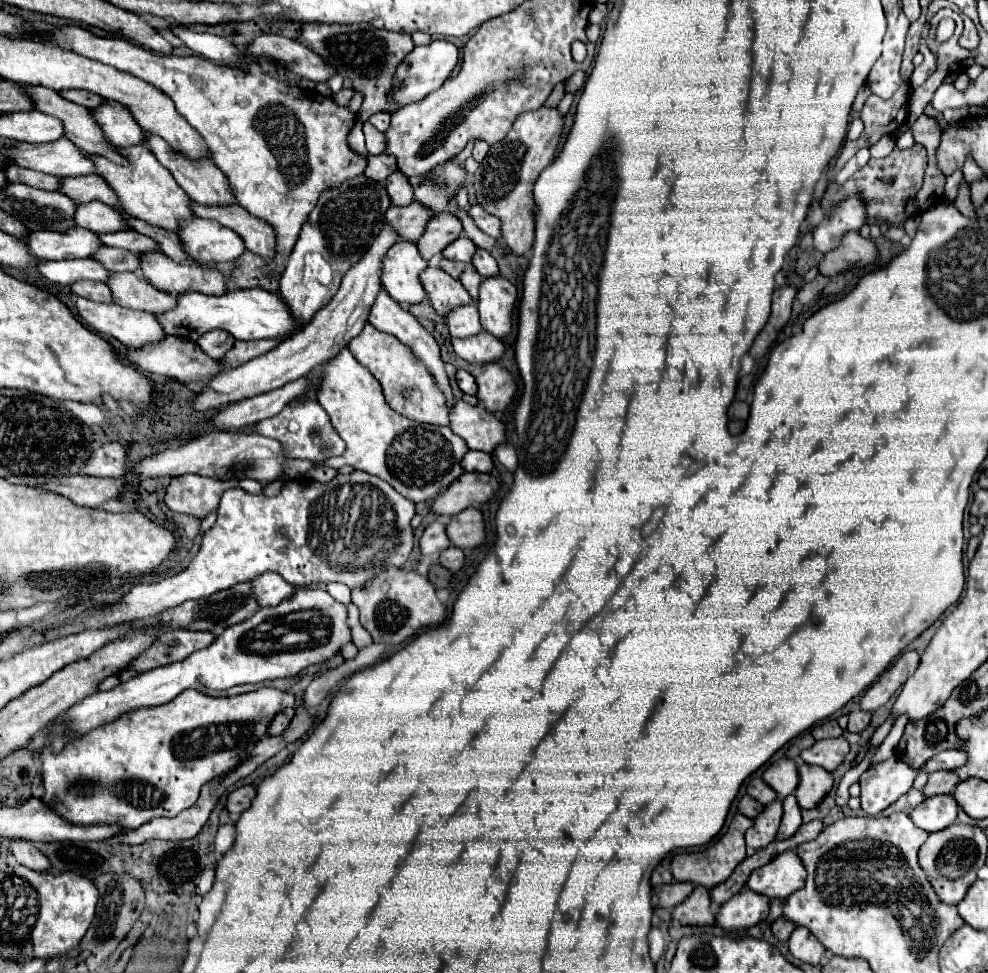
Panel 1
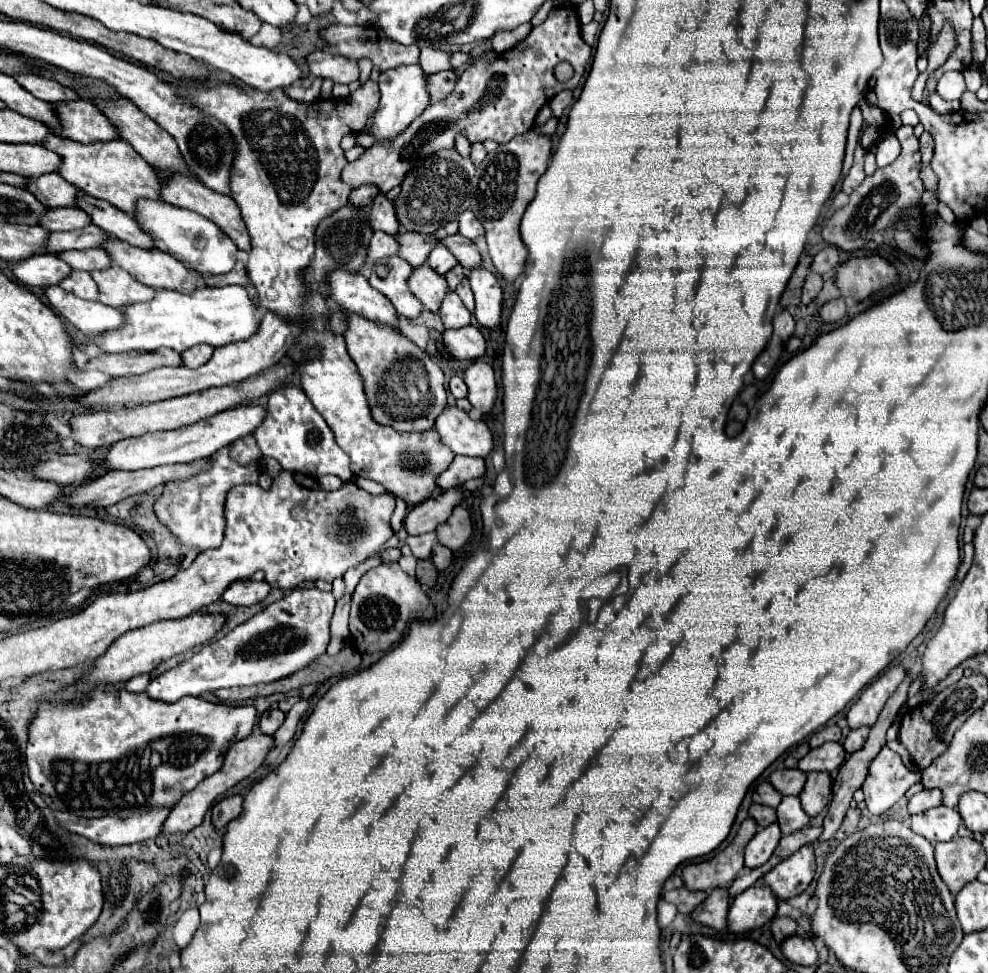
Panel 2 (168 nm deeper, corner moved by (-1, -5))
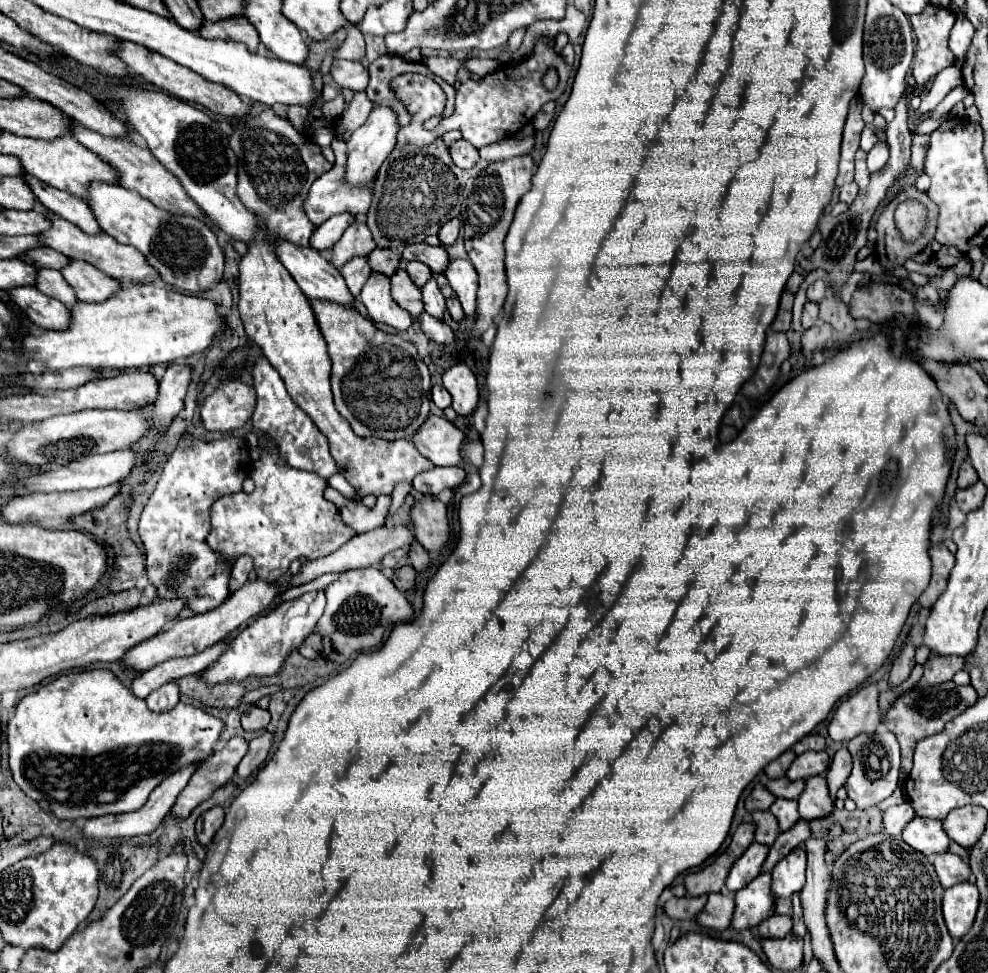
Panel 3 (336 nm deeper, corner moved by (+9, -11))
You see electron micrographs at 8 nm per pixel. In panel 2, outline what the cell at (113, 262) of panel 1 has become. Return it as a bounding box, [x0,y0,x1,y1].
[62,249,112,271]

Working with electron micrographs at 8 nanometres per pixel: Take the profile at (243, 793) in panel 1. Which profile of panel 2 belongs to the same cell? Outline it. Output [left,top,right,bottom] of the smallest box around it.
[212,795,244,829]

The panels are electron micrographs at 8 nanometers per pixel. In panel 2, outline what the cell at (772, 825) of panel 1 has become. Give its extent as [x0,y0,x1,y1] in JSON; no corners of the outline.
[744,823,782,869]

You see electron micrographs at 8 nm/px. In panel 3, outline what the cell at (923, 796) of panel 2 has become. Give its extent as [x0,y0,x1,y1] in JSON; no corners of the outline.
[882,803,916,835]

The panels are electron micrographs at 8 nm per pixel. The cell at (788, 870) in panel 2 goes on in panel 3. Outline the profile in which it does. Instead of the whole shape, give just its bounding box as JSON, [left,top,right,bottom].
[772,845,806,897]

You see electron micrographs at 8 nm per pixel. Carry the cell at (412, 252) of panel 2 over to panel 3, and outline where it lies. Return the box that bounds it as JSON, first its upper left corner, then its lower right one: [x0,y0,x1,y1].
[368,249,400,277]

